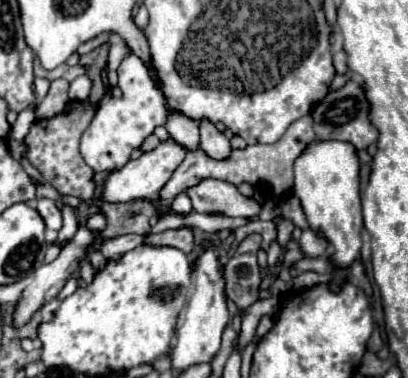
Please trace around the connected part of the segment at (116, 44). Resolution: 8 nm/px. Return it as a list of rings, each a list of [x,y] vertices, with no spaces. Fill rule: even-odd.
[[[114,38],[108,54],[108,70],[116,70],[122,58],[126,58],[126,54],[130,54],[130,48],[126,46],[126,42],[122,42],[122,38]]]

